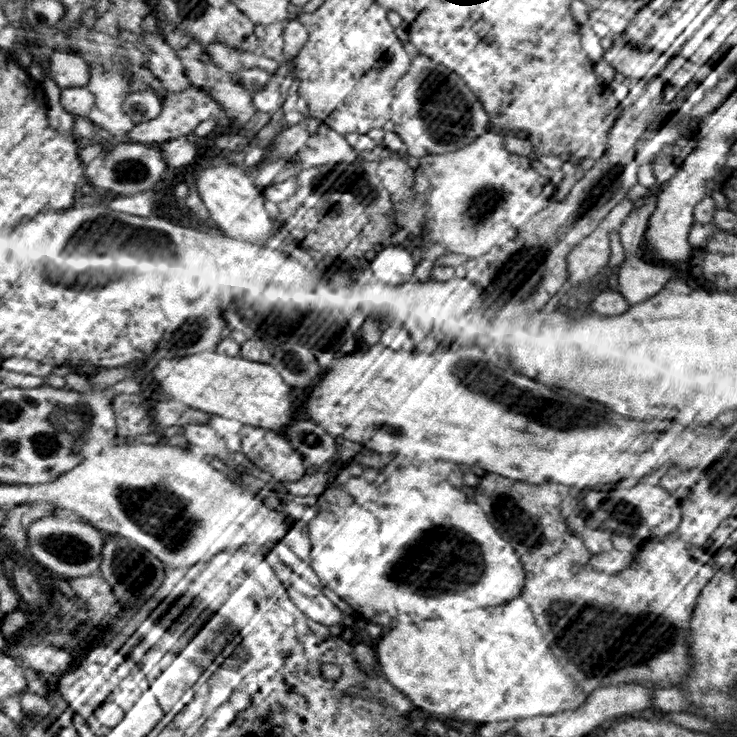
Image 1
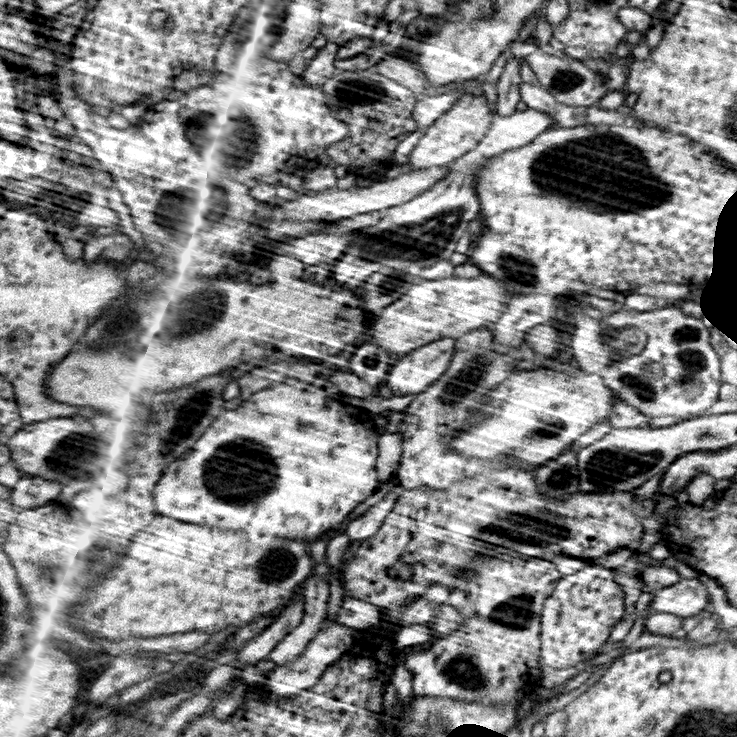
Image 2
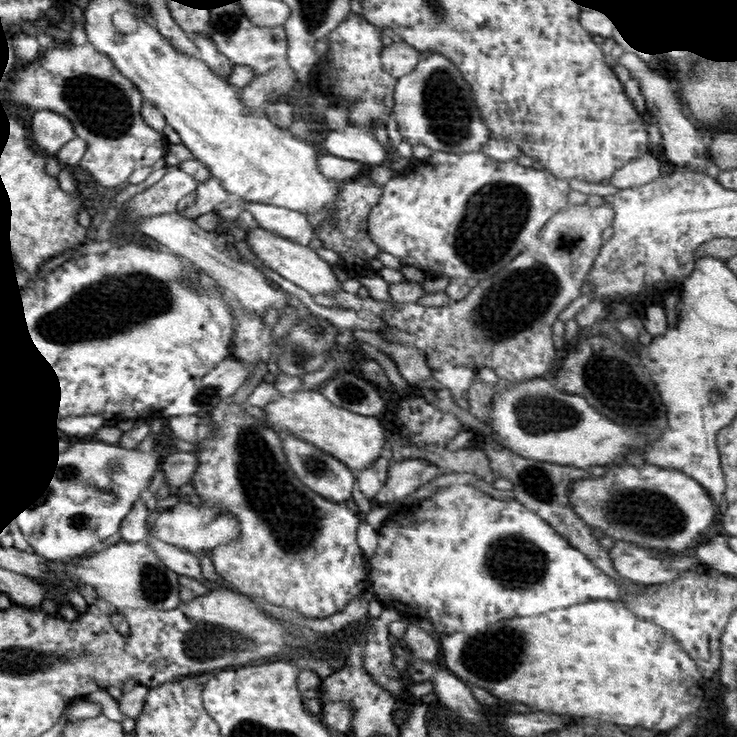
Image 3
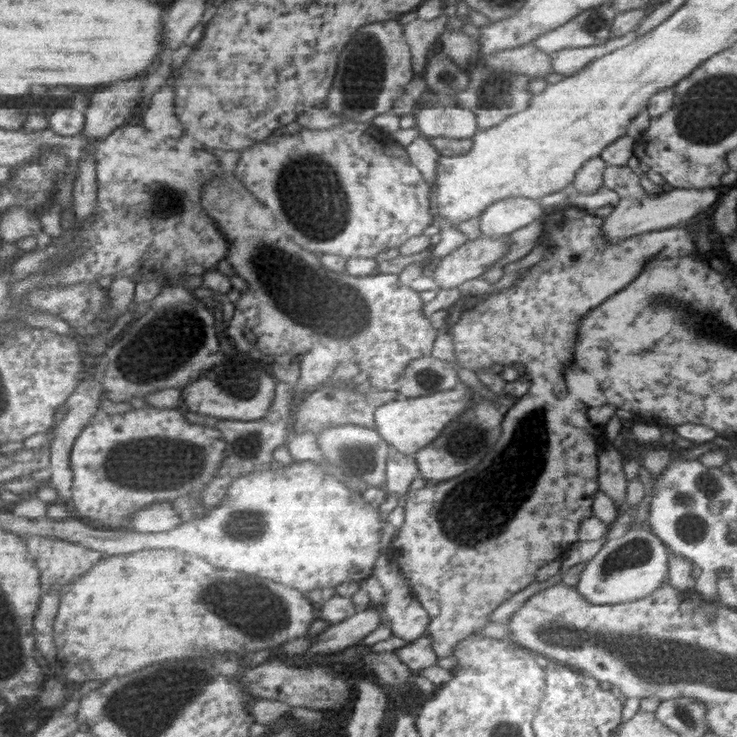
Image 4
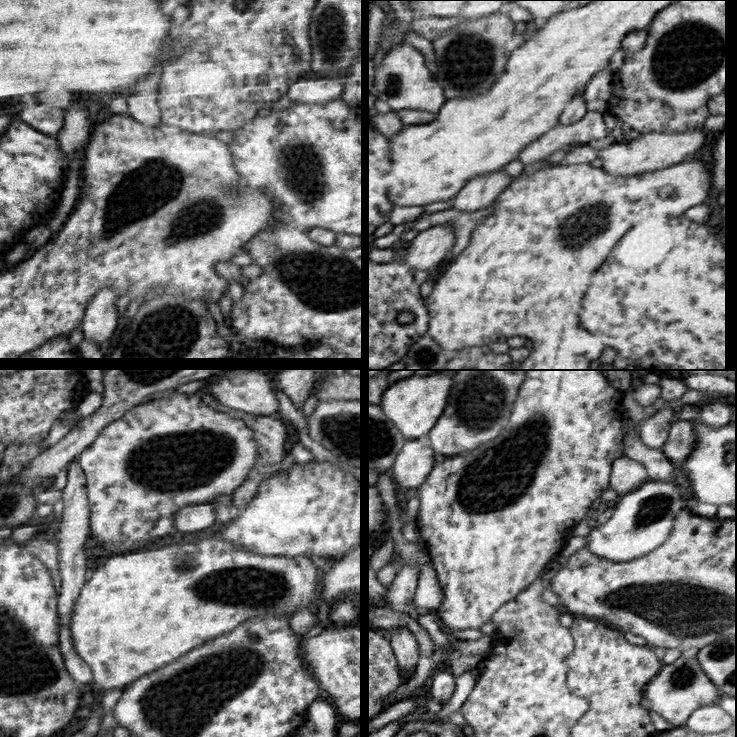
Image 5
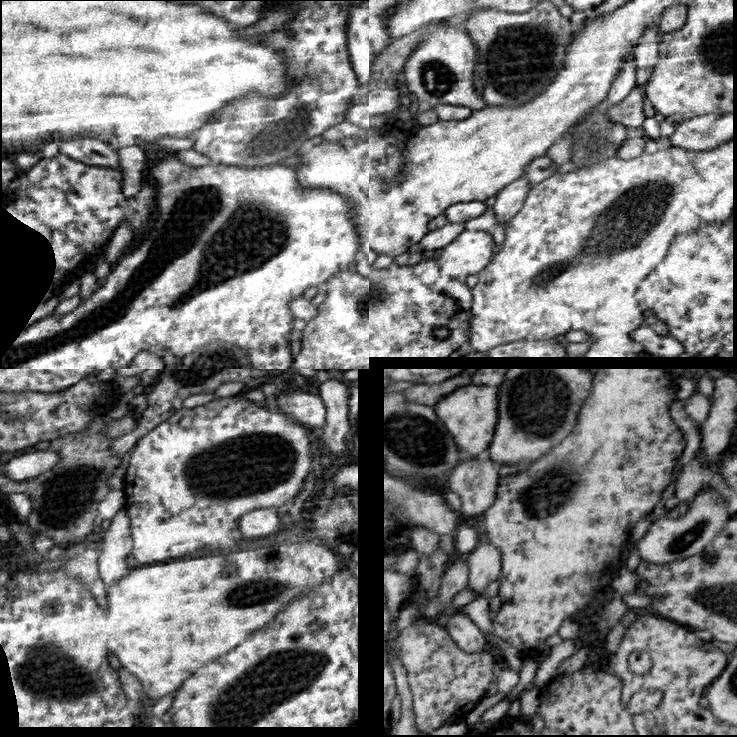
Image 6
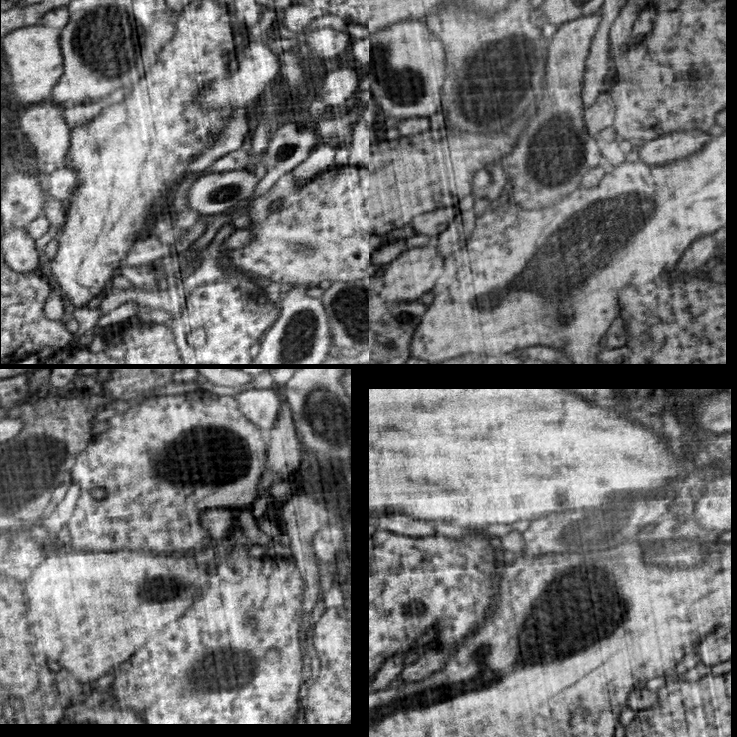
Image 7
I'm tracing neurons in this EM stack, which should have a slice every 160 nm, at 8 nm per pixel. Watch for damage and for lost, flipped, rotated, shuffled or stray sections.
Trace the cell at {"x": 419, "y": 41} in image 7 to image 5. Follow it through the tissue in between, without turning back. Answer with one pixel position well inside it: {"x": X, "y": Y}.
{"x": 402, "y": 80}

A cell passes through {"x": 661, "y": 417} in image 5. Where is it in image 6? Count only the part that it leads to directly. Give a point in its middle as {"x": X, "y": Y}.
{"x": 728, "y": 395}

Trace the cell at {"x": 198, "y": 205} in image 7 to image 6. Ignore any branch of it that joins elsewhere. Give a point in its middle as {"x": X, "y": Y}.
{"x": 669, "y": 539}

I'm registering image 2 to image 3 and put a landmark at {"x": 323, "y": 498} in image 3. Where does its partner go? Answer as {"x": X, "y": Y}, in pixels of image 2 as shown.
{"x": 420, "y": 390}

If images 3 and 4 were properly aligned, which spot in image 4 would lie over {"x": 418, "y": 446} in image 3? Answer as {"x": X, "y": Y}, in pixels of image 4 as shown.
{"x": 360, "y": 420}

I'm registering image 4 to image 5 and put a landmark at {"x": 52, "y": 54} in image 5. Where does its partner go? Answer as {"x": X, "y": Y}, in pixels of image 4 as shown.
{"x": 79, "y": 58}

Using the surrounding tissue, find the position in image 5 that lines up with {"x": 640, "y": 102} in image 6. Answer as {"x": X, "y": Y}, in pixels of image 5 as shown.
{"x": 596, "y": 108}

